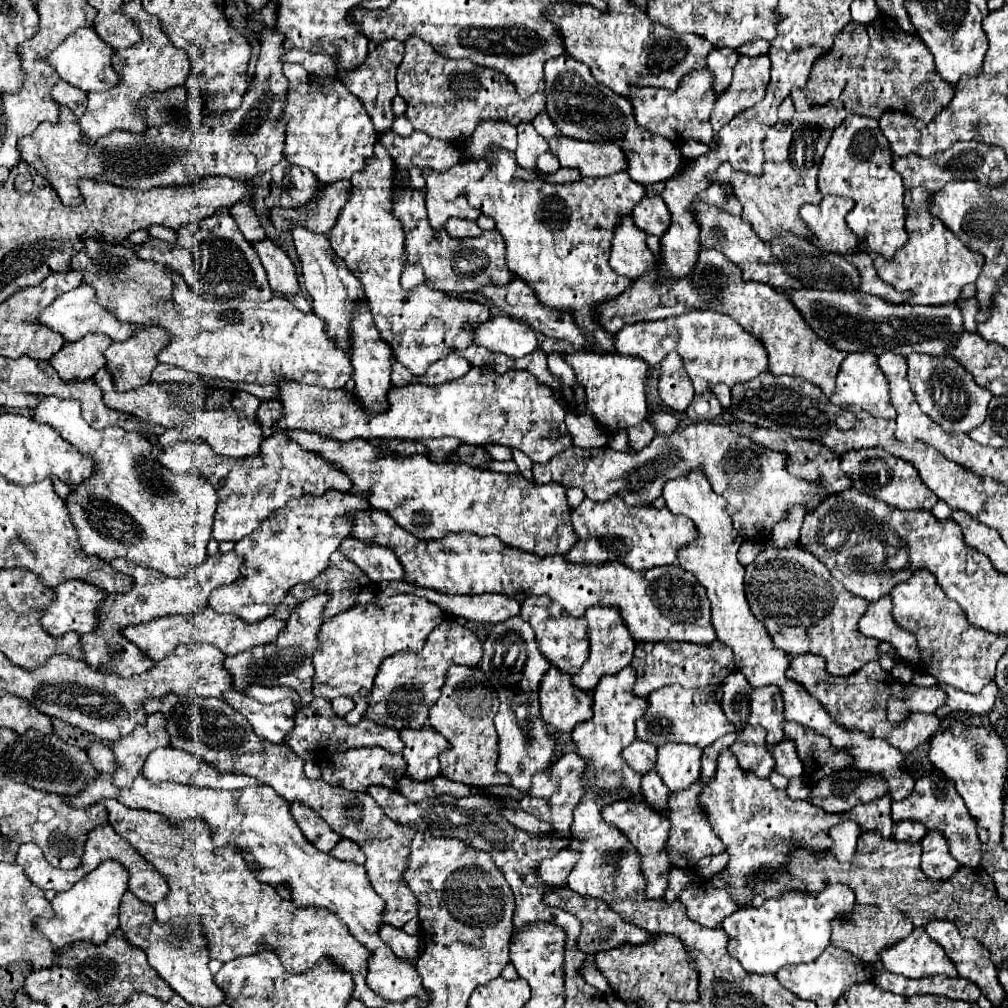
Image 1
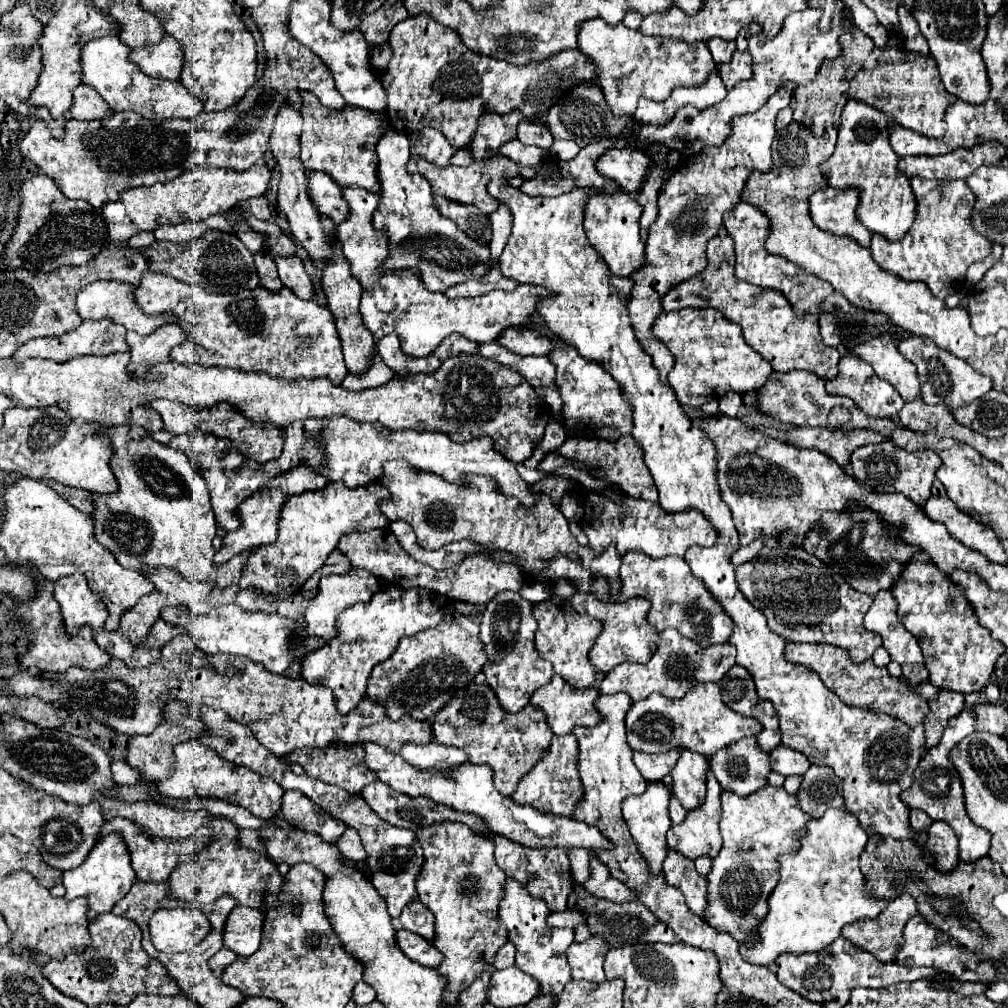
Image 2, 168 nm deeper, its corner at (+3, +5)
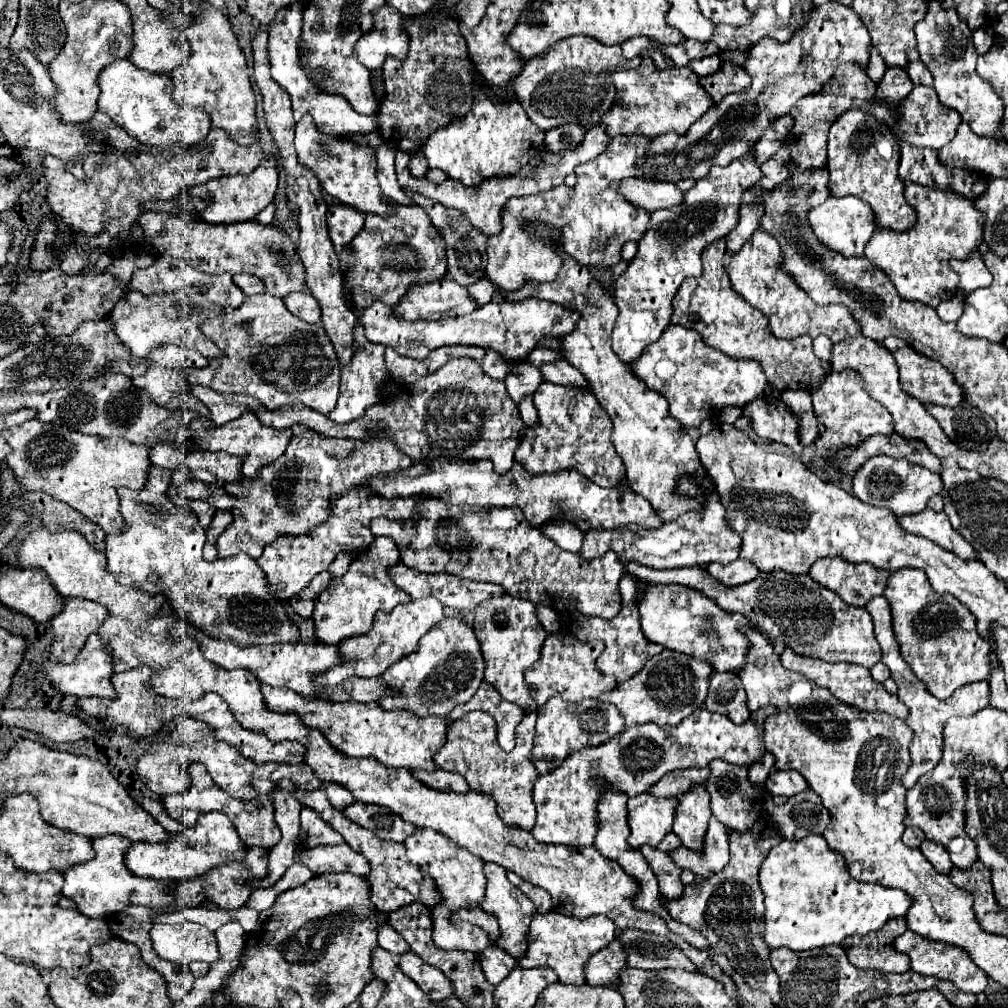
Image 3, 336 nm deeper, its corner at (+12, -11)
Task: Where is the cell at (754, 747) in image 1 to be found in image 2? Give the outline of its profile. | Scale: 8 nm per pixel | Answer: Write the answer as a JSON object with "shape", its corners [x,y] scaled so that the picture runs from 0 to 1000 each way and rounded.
{"shape":[[[748,730],[714,742],[704,752],[704,762],[714,780],[732,790],[742,790],[760,780],[766,764],[762,746],[752,742]]]}

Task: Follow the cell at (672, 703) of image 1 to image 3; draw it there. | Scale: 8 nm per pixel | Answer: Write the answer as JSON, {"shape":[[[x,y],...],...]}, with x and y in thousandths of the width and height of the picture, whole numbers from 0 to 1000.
{"shape":[[[759,700],[753,704],[751,712],[731,720],[721,710],[693,702],[670,722],[634,718],[622,722],[616,730],[610,730],[592,742],[566,746],[555,762],[535,770],[529,778],[533,817],[527,827],[537,837],[559,837],[572,841],[588,839],[592,827],[592,792],[596,790],[596,782],[606,780],[608,784],[616,784],[622,790],[632,790],[636,786],[644,786],[644,782],[652,778],[652,774],[656,774],[662,766],[699,762],[705,754],[711,752],[723,758],[745,760],[761,746],[757,738],[757,716],[767,706],[771,706],[771,702]]]}

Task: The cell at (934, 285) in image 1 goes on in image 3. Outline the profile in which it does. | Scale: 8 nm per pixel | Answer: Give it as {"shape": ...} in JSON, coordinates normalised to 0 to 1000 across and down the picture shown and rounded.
{"shape":[[[900,183],[898,198],[910,208],[910,220],[902,230],[868,228],[858,244],[858,254],[874,266],[888,282],[896,298],[910,298],[928,306],[932,300],[949,290],[951,274],[941,266],[943,256],[959,256],[975,240],[977,214],[965,206],[965,200],[943,187],[918,187],[914,183]]]}

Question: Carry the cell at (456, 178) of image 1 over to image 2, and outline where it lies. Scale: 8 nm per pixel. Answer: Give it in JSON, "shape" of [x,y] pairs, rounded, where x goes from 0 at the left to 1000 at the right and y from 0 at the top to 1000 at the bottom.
{"shape":[[[409,155],[407,161],[405,161],[405,167],[409,167],[409,171],[415,171],[419,173],[427,185],[429,185],[429,192],[431,194],[438,194],[442,198],[450,198],[454,202],[470,202],[472,206],[476,206],[476,210],[482,210],[482,212],[488,212],[496,200],[490,198],[484,190],[482,190],[482,183],[486,181],[486,177],[492,175],[492,169],[500,167],[500,175],[512,175],[514,171],[520,175],[520,177],[528,177],[530,175],[530,167],[522,167],[522,165],[516,165],[516,163],[510,163],[506,157],[500,157],[500,155],[488,155],[486,159],[476,159],[476,161],[468,161],[466,165],[442,165],[442,167],[435,167],[419,157],[413,157]]]}

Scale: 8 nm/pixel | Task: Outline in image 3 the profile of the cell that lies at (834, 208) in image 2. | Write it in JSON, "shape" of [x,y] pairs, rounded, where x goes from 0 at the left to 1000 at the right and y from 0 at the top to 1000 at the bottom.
{"shape":[[[822,194],[818,198],[818,202],[807,206],[803,210],[803,222],[818,244],[822,244],[824,248],[828,248],[836,254],[856,254],[856,246],[870,226],[868,218],[866,218],[866,208],[862,206],[862,202],[858,202],[850,194],[838,194],[838,196]]]}

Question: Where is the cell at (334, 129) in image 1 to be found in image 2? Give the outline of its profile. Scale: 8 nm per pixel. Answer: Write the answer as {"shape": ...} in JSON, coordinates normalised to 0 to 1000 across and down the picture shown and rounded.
{"shape":[[[306,89],[298,91],[302,97],[300,103],[300,117],[302,129],[298,135],[298,159],[304,169],[317,169],[323,171],[337,187],[343,185],[357,185],[367,190],[377,190],[377,183],[373,177],[375,157],[373,157],[373,143],[379,137],[377,117],[373,111],[365,111],[363,107],[351,107],[343,103],[337,109],[327,109],[317,101],[312,103],[312,95]]]}

